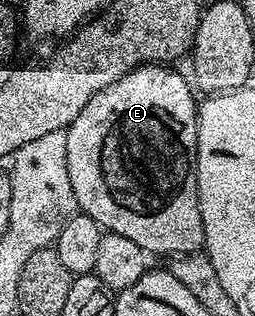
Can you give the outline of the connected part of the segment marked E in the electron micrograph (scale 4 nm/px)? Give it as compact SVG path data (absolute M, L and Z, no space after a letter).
M168 64L134 68L93 96L67 129L66 167L79 213L90 216L107 233L134 240L150 256L194 254L204 245L196 179L198 98L185 78Z

